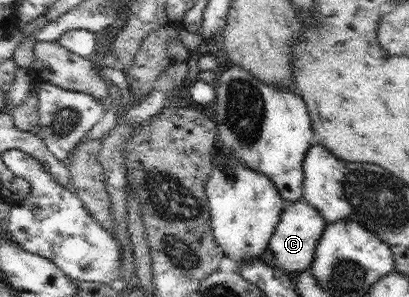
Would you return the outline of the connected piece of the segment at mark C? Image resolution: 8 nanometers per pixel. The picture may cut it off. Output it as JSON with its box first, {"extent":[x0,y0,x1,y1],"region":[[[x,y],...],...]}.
{"extent":[269,197,326,278],"region":[[[304,197],[296,202],[286,202],[272,239],[269,241],[269,249],[273,252],[270,260],[291,278],[311,268],[316,246],[326,225],[324,217],[311,204],[308,204]]]}

